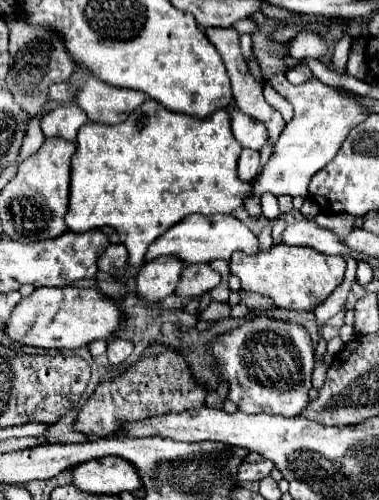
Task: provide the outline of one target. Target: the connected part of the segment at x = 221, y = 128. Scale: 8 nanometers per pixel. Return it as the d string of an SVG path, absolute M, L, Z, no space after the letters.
M146 100L140 108L130 112L130 116L116 124L94 124L88 122L78 132L76 154L72 156L72 174L70 174L70 202L65 215L68 230L84 234L100 226L116 228L120 242L128 248L130 270L122 276L126 282L130 274L144 264L144 256L150 244L170 230L176 222L191 214L232 214L238 208L238 198L250 194L250 186L242 182L236 174L236 162L242 152L232 130L230 114L232 106L214 112L206 120L182 116L178 112L166 110L156 100Z

